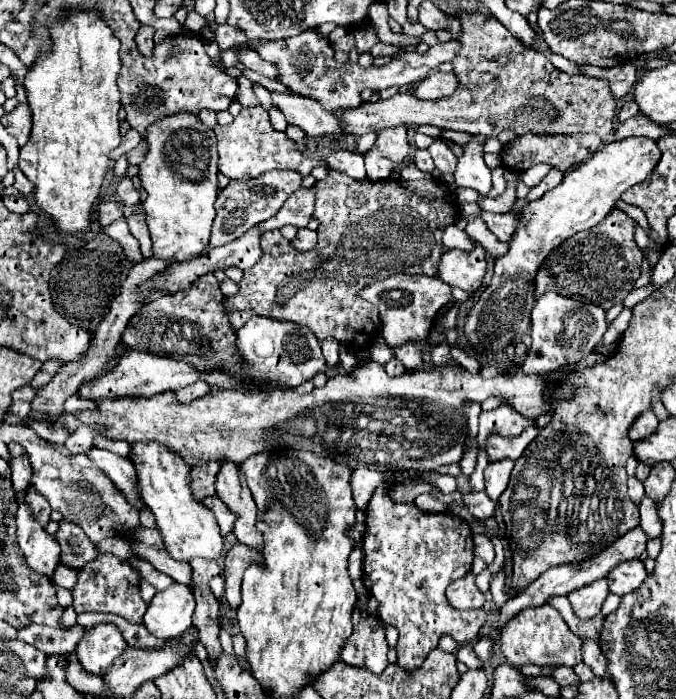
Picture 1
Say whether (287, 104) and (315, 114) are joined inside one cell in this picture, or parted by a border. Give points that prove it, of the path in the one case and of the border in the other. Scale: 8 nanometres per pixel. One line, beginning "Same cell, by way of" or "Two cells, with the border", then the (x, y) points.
Same cell, by way of (301, 113)

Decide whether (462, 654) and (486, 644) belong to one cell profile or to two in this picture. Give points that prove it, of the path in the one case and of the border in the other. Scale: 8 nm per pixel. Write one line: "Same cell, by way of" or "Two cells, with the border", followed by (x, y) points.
Two cells, with the border (473, 643), (473, 649), (475, 650), (477, 657), (479, 657), (479, 659), (481, 661), (484, 661), (485, 663)

